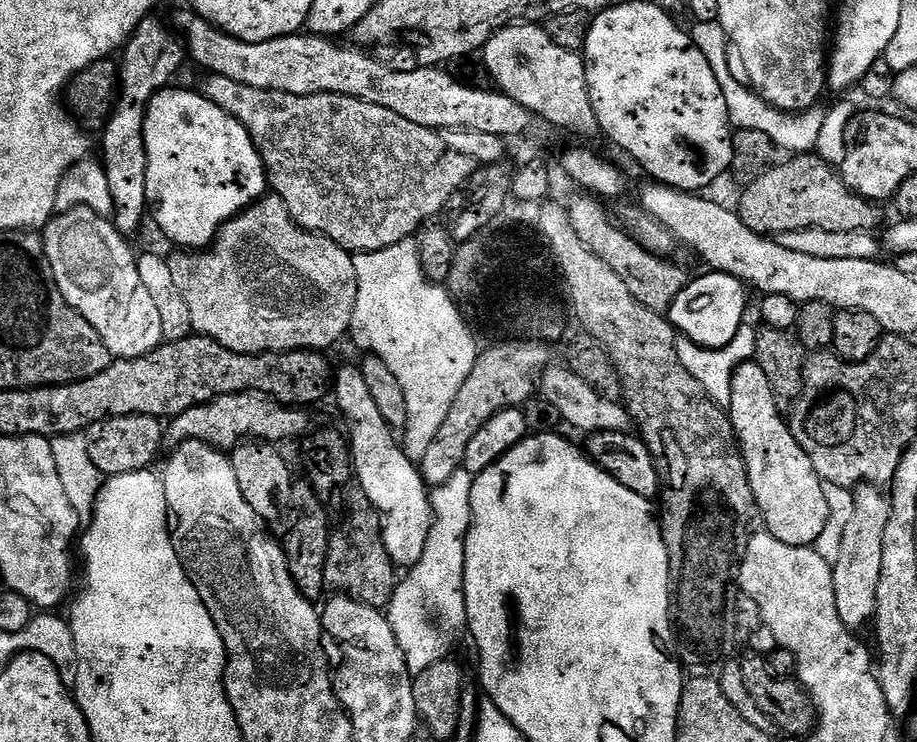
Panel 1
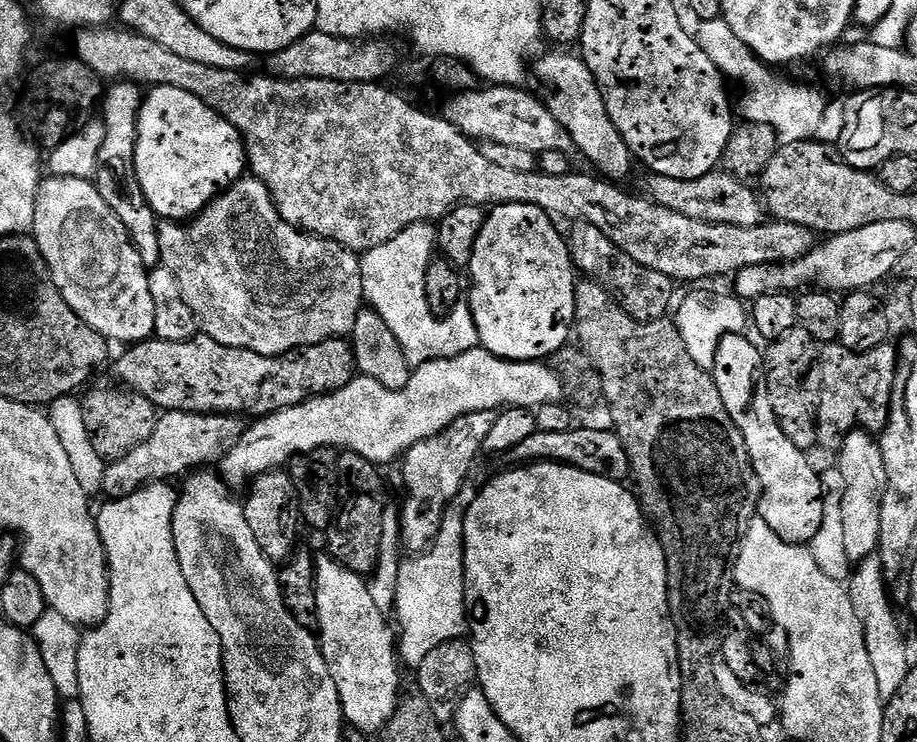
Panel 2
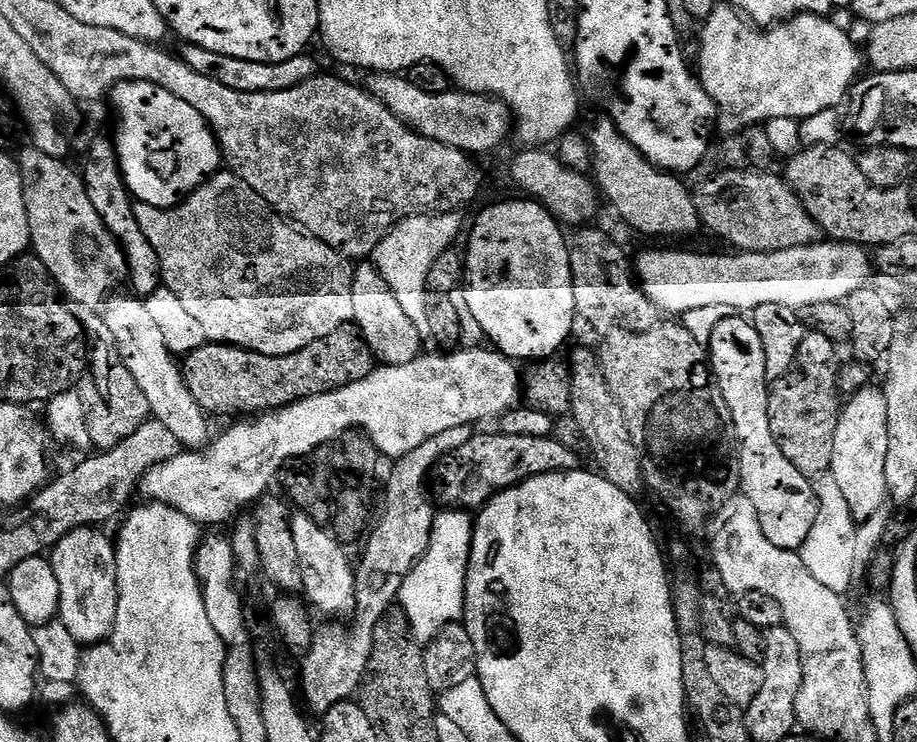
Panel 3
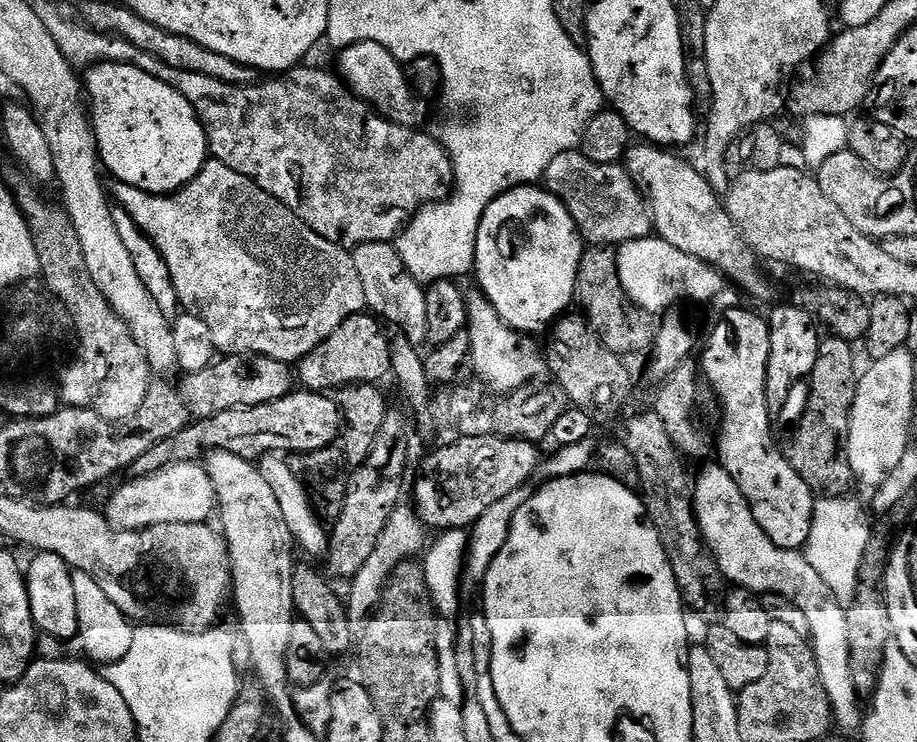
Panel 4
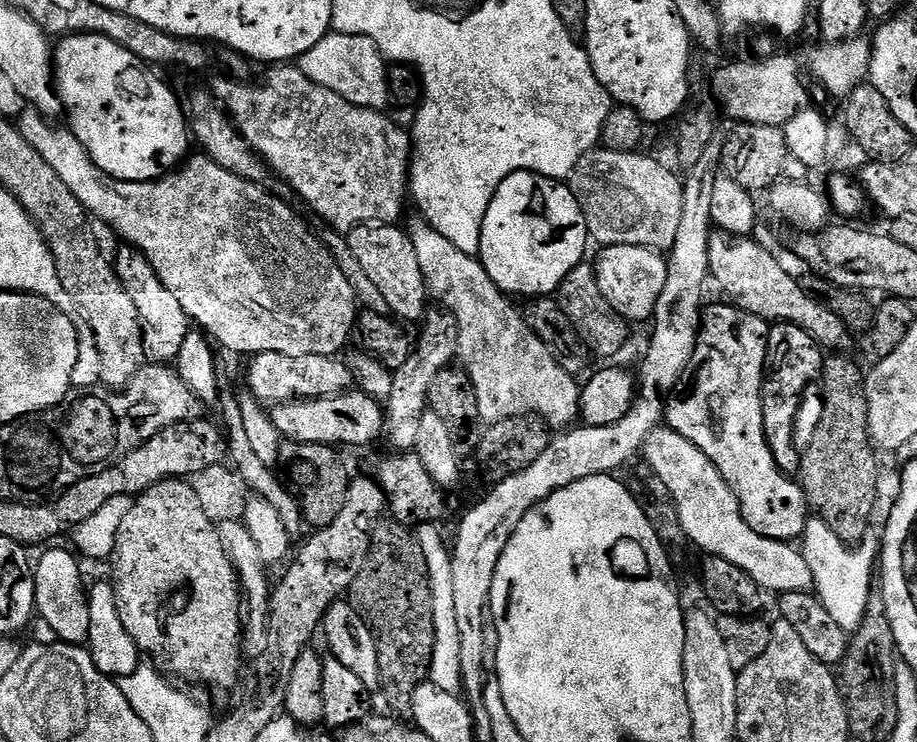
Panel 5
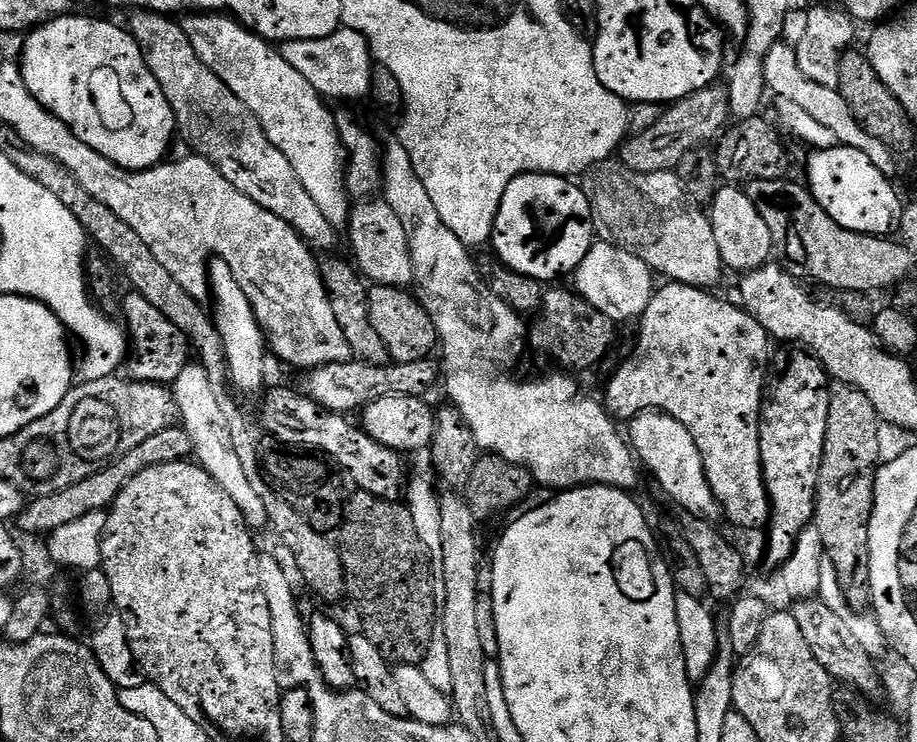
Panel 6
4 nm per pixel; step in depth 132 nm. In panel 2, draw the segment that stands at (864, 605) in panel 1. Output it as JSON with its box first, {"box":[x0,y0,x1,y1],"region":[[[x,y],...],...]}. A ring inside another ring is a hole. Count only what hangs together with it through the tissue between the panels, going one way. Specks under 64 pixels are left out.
{"box":[838,430,888,562],"region":[[[864,430],[851,432],[839,445],[838,467],[845,479],[846,490],[842,498],[843,542],[852,562],[861,562],[880,547],[880,527],[884,492],[888,489],[886,462],[882,458],[880,441]]]}

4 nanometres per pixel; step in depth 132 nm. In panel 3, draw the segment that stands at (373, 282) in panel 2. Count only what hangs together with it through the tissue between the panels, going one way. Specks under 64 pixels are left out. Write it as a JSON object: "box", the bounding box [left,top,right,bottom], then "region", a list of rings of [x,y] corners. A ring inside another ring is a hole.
{"box":[376,212,460,330],"region":[[[460,212],[411,216],[409,220],[395,224],[392,233],[382,238],[382,242],[376,247],[376,268],[391,285],[398,302],[402,302],[402,310],[406,310],[406,314],[410,314],[412,321],[422,330],[428,327],[430,309],[428,275],[438,257],[457,243],[456,239],[460,236],[460,218]]]}

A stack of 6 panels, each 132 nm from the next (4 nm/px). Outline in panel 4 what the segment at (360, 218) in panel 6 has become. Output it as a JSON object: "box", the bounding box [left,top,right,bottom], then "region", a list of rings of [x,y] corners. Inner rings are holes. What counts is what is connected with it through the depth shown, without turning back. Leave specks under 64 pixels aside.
{"box":[352,242,428,345],"region":[[[370,242],[352,252],[358,278],[362,278],[364,303],[385,325],[397,328],[407,343],[423,345],[428,338],[426,330],[425,285],[419,284],[406,270],[395,243]]]}

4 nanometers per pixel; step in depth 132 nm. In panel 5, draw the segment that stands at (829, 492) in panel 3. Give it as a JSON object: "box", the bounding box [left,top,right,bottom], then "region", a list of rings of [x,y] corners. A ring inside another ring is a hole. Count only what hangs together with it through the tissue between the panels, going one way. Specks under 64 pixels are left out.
{"box":[800,517,880,633],"region":[[[809,517],[800,539],[800,553],[810,568],[813,589],[826,607],[830,618],[846,633],[853,633],[861,624],[874,584],[874,571],[879,559],[880,540],[869,532],[860,544],[850,547],[842,542],[823,519]]]}

